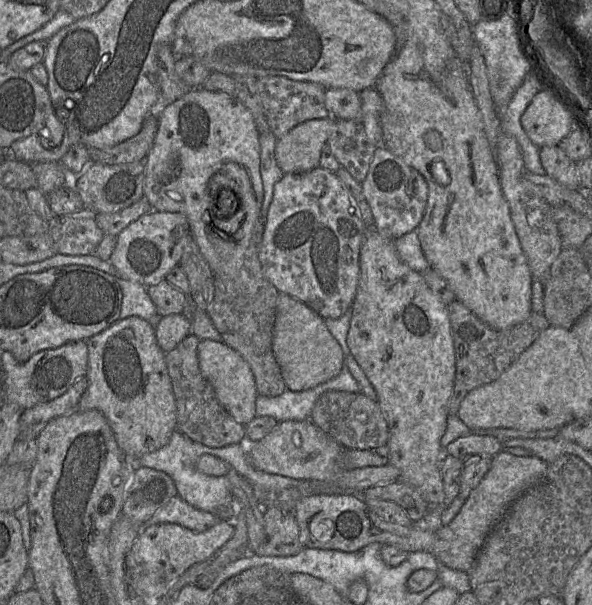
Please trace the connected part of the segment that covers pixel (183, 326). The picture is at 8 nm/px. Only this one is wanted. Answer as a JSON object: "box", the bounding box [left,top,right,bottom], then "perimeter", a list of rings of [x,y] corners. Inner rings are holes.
{"box":[155,314,190,353],"perimeter":[[[171,314],[160,317],[155,322],[156,339],[164,353],[172,351],[190,334],[190,322],[182,314]]]}

